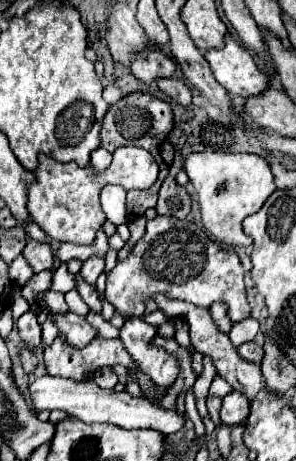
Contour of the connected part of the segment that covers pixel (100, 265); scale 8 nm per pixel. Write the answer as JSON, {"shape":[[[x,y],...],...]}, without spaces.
{"shape":[[[89,258],[83,262],[83,268],[80,270],[80,274],[85,278],[89,284],[95,284],[99,275],[105,268],[105,260],[103,258]]]}

